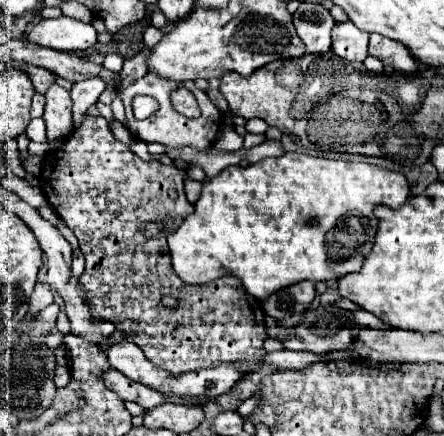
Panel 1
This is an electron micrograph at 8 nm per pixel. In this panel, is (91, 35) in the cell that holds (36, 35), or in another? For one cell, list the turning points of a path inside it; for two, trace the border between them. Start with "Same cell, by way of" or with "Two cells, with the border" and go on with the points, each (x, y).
Same cell, by way of (63, 29)

